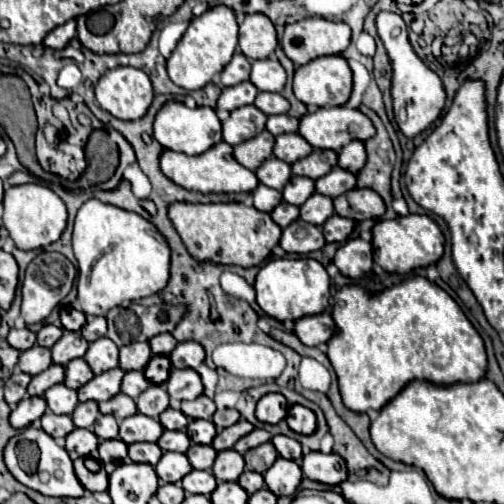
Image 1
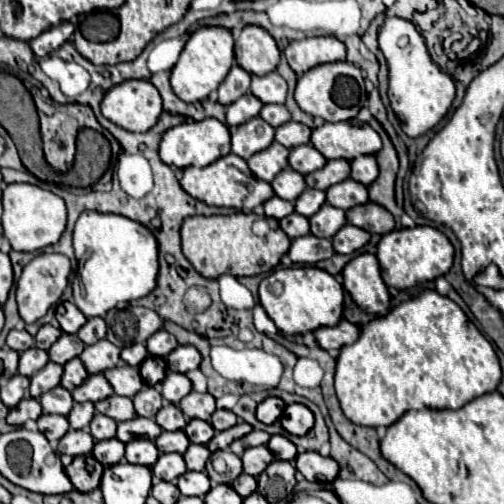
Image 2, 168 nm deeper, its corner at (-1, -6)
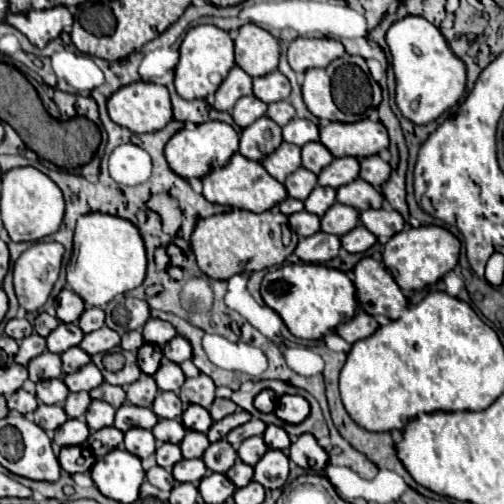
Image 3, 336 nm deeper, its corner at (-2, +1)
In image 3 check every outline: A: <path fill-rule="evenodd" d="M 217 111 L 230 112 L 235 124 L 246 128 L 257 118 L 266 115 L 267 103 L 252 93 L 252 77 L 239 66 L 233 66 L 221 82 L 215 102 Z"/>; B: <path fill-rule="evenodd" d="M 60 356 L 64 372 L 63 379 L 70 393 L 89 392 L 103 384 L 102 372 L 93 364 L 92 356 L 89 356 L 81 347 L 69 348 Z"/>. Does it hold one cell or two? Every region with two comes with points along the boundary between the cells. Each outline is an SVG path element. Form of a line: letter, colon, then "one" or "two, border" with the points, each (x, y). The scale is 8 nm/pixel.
A: two, border (251, 93), (243, 95), (231, 108), (230, 113)
B: two, border (91, 361), (77, 371), (64, 375)

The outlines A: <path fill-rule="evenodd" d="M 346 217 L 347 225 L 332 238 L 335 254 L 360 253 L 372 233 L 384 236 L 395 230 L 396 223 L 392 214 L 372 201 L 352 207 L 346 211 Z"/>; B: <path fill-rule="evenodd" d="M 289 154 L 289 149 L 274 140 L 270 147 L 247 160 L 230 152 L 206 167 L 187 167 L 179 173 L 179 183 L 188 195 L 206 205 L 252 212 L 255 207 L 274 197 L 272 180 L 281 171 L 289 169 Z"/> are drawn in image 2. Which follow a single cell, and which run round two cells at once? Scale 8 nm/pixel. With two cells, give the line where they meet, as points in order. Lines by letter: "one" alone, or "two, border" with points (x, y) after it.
A: two, border (347, 223), (349, 222), (371, 233)
B: two, border (247, 160), (247, 166), (259, 178), (270, 183)

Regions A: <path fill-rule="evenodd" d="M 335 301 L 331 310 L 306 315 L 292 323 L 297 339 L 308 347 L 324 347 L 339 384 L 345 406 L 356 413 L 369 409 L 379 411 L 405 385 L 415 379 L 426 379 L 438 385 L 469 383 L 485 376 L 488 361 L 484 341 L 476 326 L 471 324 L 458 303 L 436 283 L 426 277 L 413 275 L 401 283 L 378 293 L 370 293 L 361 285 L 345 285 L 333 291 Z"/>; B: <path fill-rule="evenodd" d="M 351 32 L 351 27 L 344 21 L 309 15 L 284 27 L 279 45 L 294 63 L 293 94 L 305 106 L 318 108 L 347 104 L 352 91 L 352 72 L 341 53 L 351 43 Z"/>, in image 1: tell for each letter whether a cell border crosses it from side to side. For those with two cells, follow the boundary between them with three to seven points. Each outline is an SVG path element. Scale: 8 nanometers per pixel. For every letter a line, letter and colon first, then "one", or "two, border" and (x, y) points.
A: two, border (330, 311), (329, 314), (333, 321), (334, 329), (325, 341), (324, 347)
B: two, border (340, 55), (316, 56), (306, 63), (295, 67)

